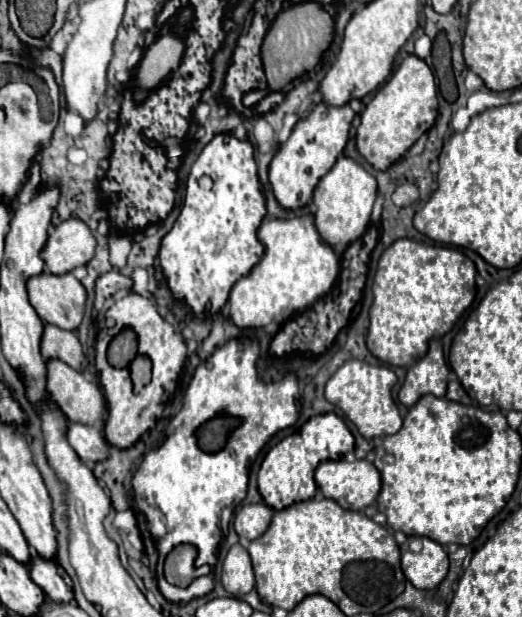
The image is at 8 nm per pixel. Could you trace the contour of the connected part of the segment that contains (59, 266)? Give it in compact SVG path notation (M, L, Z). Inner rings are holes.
M67 219L55 225L43 247L43 261L49 273L63 275L85 265L95 251L95 237L81 219Z

